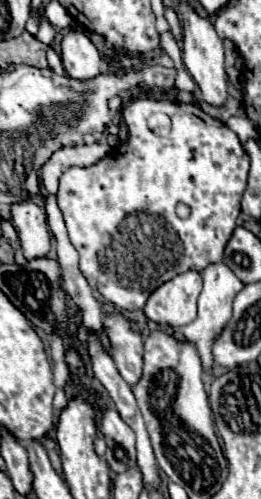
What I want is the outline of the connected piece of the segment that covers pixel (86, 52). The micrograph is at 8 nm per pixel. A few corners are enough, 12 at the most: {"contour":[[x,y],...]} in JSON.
{"contour":[[83,31],[61,41],[67,77],[89,81],[101,55]]}

